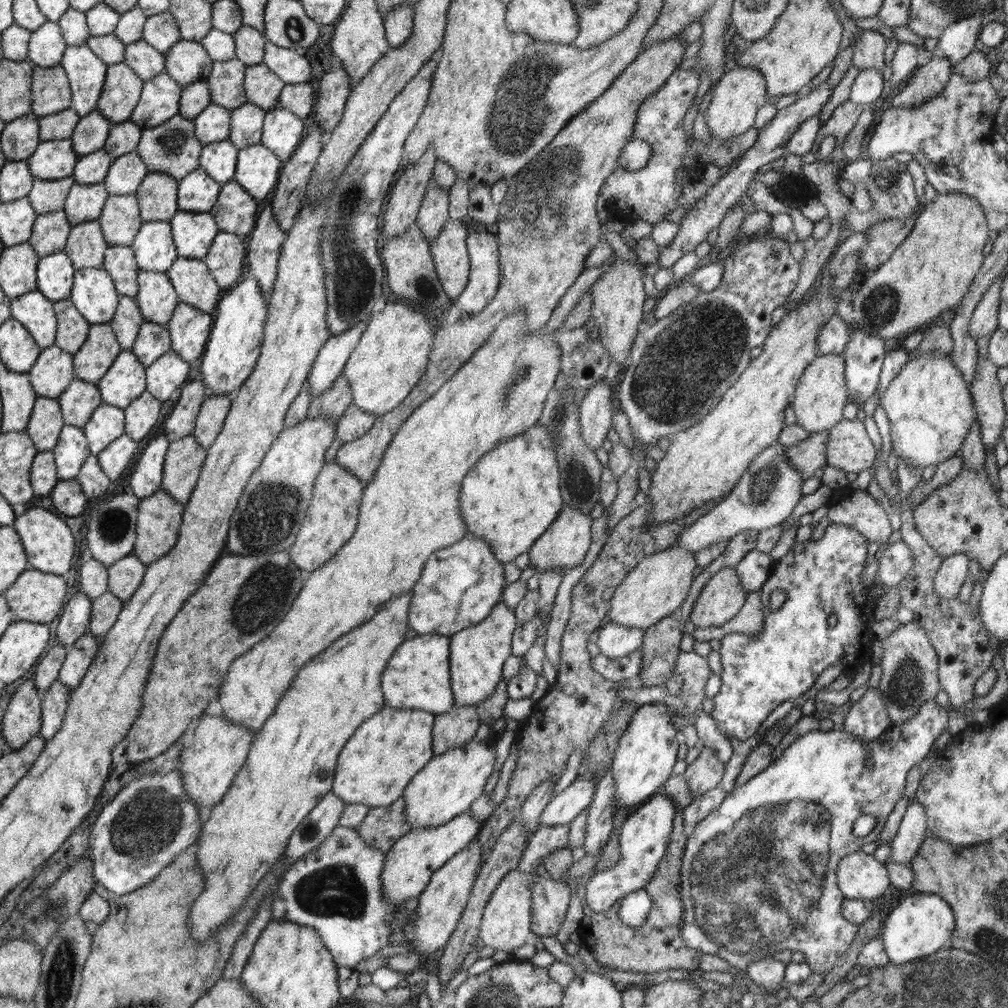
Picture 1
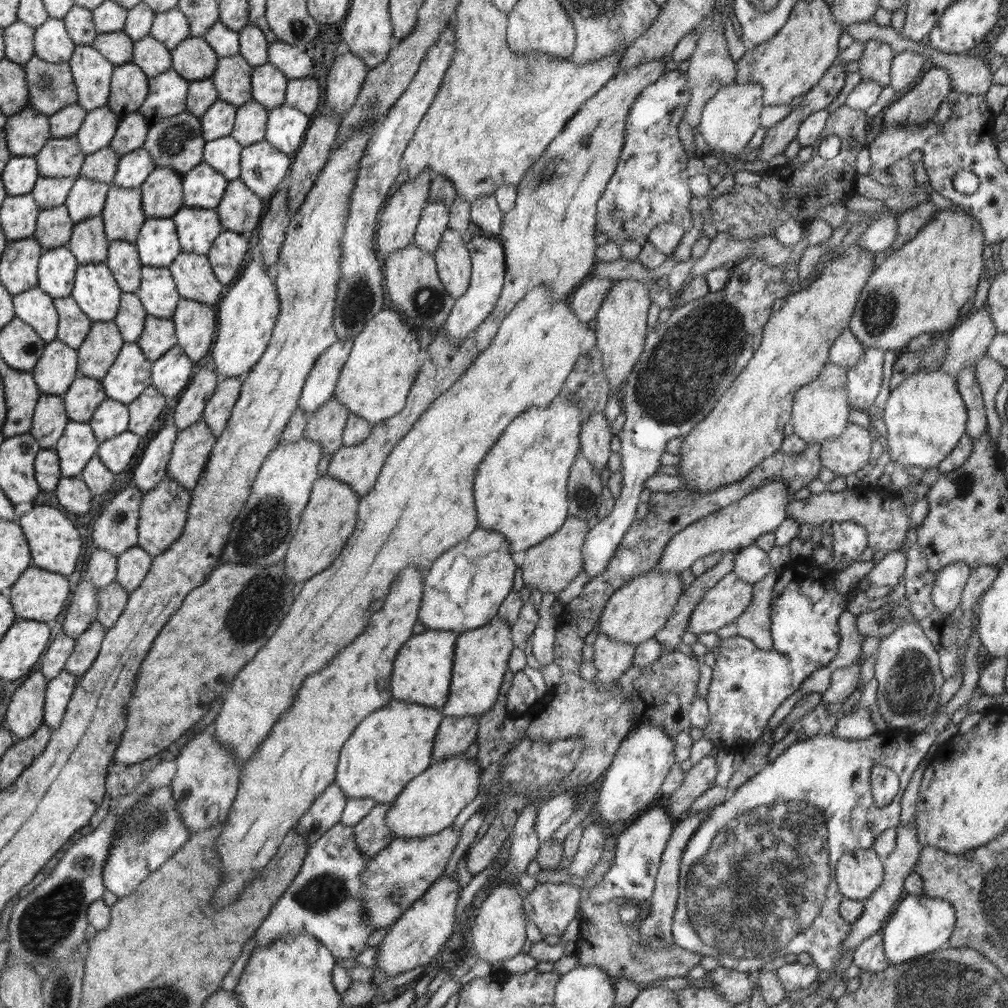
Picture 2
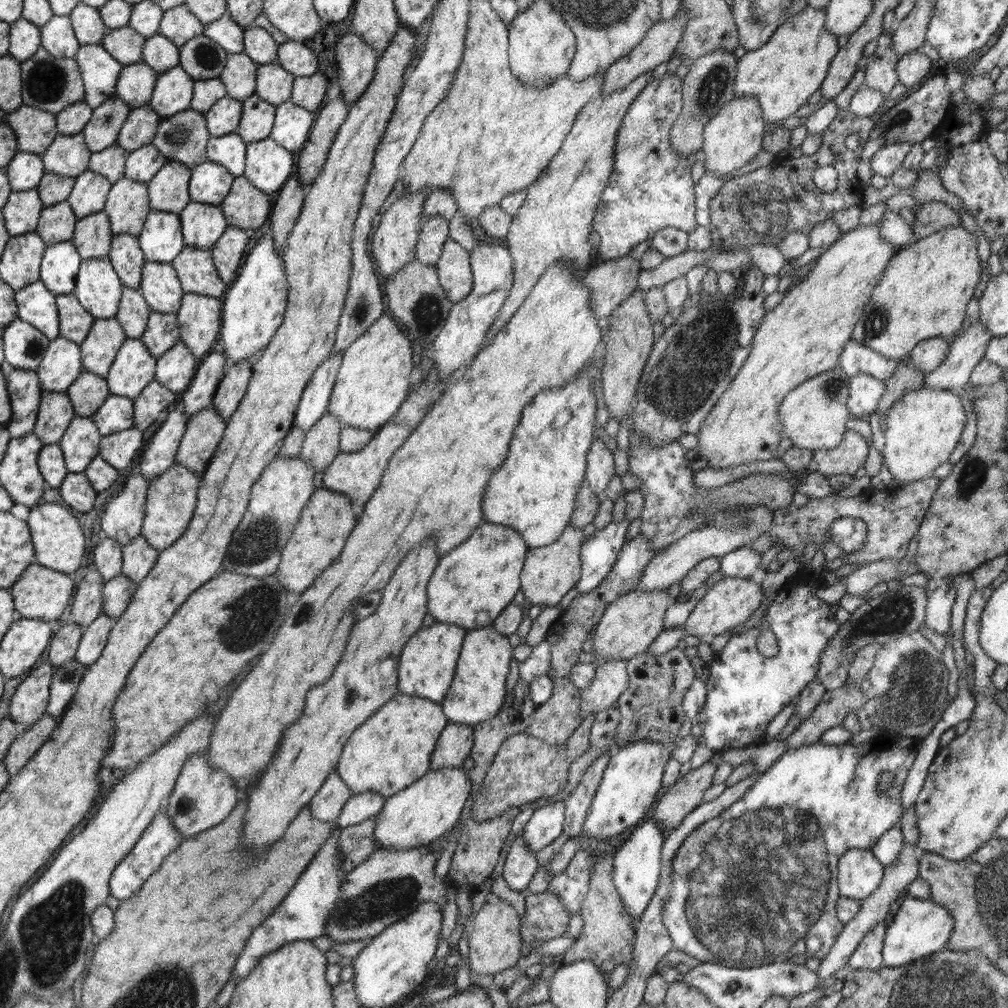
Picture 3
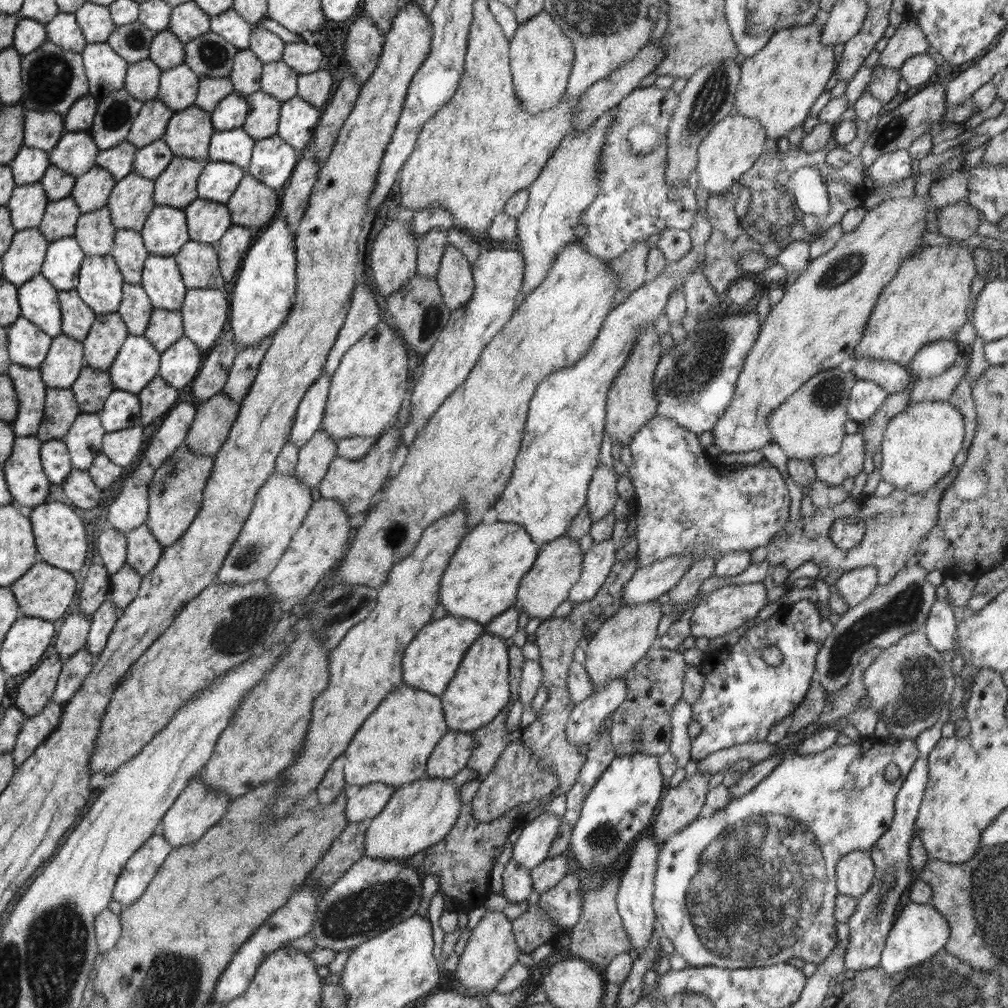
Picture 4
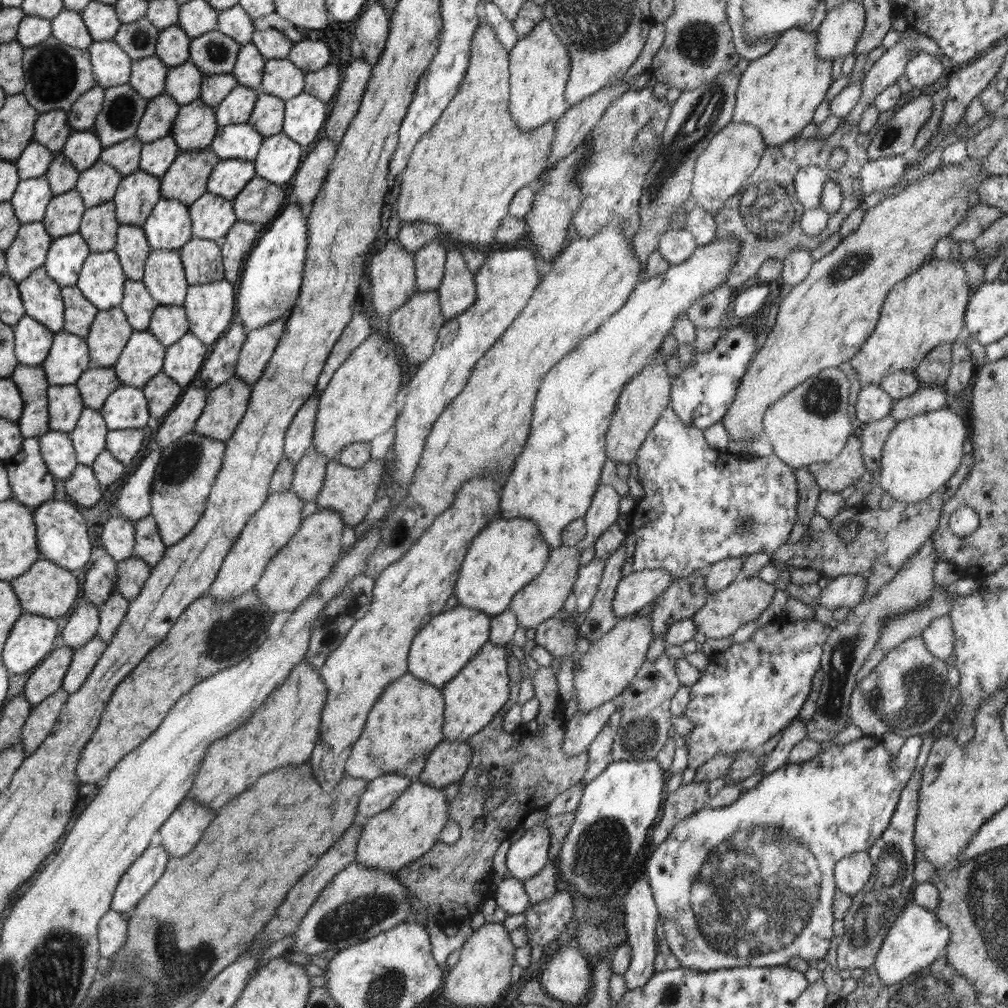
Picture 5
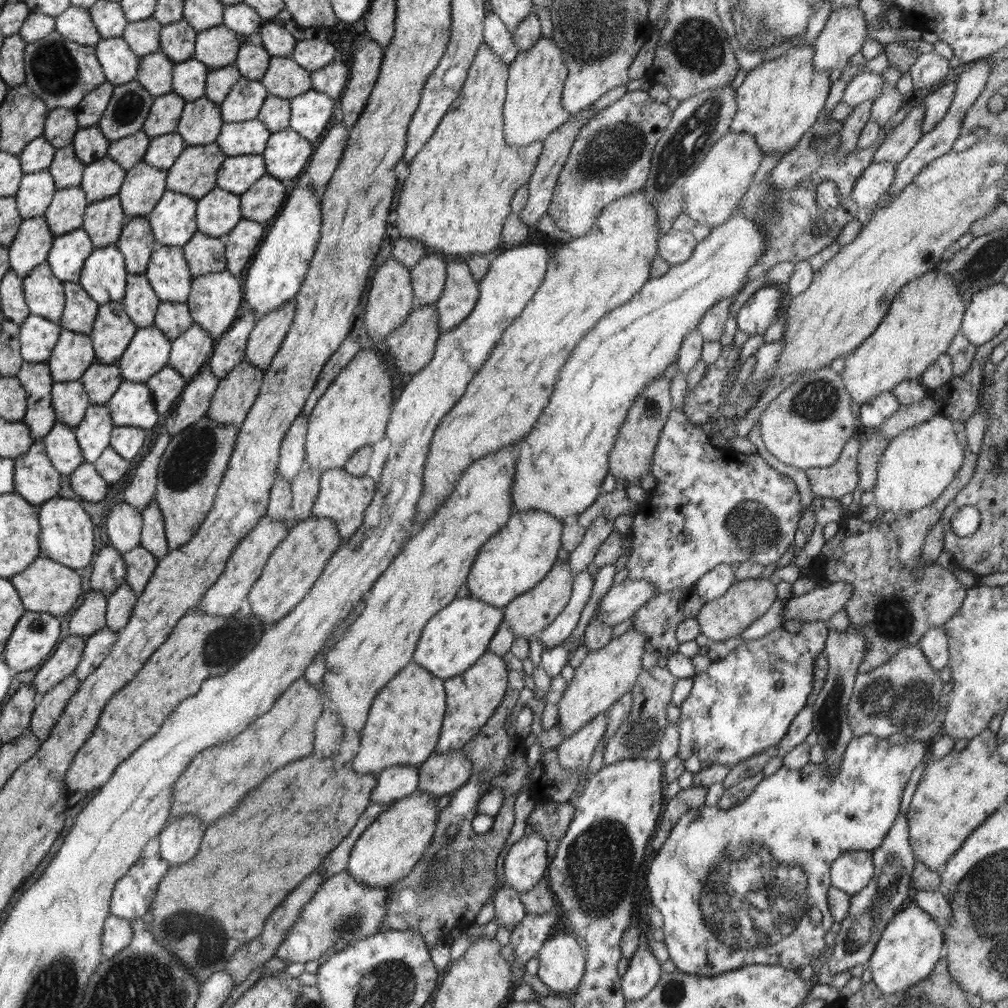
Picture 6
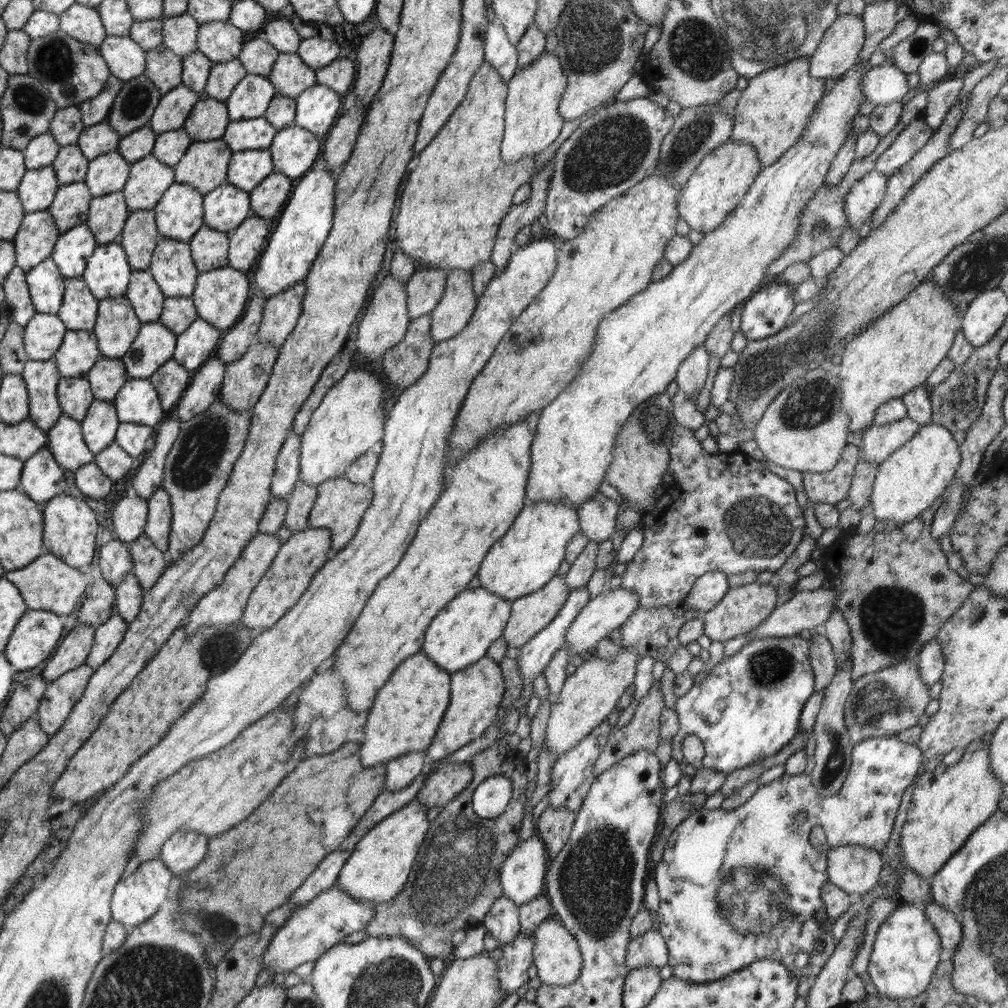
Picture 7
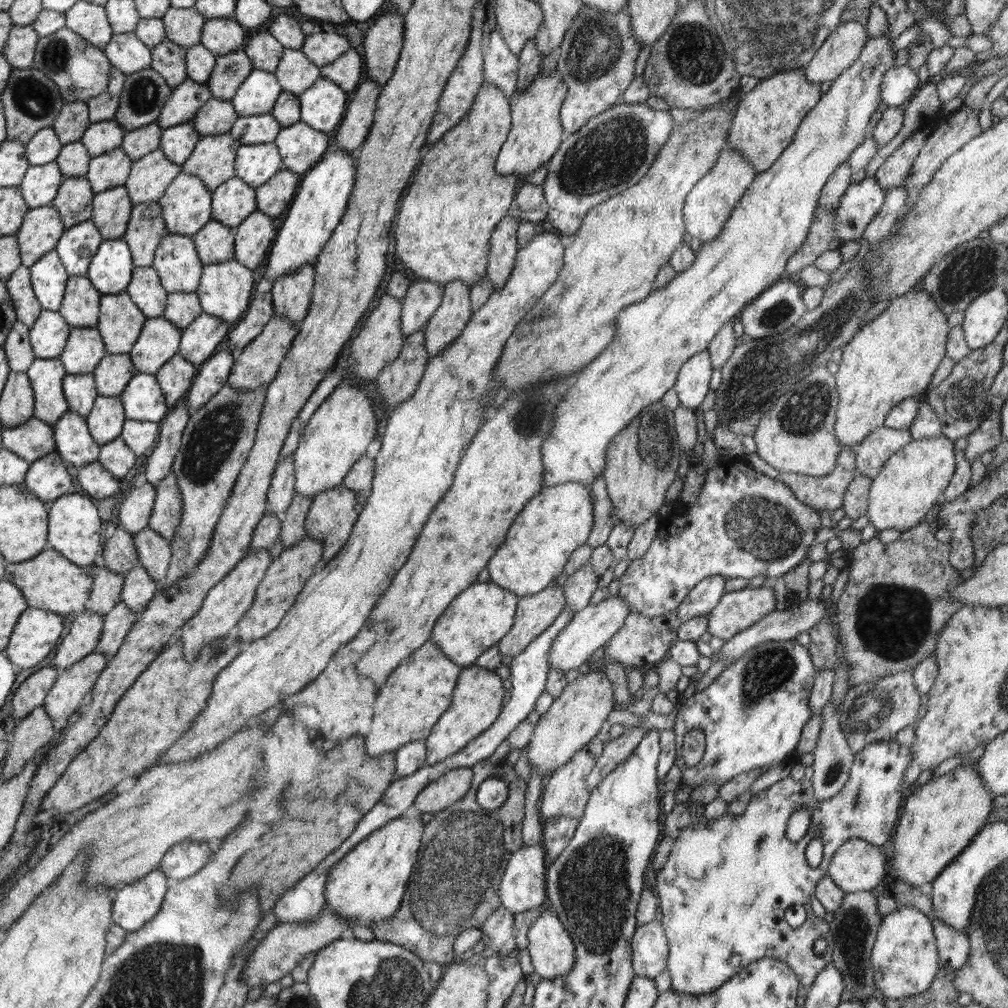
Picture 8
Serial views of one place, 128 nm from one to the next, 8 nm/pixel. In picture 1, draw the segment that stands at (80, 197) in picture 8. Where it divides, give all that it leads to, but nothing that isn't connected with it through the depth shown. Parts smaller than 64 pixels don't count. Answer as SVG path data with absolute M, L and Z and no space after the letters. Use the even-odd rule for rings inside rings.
M63 209L37 215L29 243L38 258L64 251L71 227Z

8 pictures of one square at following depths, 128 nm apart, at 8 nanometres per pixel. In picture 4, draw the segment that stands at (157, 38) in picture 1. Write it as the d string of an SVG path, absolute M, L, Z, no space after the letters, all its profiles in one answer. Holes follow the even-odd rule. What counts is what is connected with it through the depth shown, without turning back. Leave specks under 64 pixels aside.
M189 1L173 8L168 30L174 32L178 39L186 45L189 41L210 31L210 18L202 11L200 5Z

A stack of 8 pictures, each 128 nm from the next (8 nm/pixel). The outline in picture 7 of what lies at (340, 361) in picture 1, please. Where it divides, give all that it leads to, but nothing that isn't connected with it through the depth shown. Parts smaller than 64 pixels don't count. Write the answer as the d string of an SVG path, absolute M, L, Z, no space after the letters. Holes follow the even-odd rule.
M291 431L279 450L270 488L276 499L286 500L300 480L300 443L300 436Z

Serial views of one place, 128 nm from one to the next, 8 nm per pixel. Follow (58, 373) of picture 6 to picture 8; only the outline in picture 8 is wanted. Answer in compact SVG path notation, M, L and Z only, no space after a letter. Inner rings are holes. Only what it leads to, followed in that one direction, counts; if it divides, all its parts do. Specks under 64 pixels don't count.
M71 327L66 348L59 359L67 374L86 374L94 372L106 353L97 327Z

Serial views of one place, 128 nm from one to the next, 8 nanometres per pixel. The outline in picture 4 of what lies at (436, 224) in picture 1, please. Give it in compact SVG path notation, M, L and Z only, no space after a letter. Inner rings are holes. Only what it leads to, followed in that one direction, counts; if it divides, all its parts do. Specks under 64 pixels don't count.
M432 228L417 239L417 274L421 278L436 280L440 262L448 245L447 231L440 228Z

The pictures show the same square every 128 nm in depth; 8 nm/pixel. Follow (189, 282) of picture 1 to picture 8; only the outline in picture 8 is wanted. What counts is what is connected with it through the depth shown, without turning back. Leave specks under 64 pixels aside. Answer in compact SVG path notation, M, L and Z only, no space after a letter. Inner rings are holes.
M210 219L192 236L202 264L218 264L234 259L234 229Z

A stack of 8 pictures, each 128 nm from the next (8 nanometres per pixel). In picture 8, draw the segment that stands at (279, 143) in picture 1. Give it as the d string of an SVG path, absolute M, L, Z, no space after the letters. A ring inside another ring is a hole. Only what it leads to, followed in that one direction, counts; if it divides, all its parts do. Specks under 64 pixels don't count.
M319 77L299 99L300 121L318 132L329 133L342 122L350 96L340 85Z

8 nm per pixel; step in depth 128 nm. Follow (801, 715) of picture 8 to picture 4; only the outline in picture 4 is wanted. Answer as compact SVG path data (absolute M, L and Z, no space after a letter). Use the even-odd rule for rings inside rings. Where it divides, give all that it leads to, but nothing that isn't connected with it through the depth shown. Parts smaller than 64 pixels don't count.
M803 599L793 604L782 603L768 620L746 631L738 642L730 646L730 652L720 657L720 660L712 666L712 670L705 675L702 693L692 704L692 718L701 726L701 731L692 741L691 760L699 763L709 754L724 748L765 741L771 728L782 722L786 716L792 715L806 696L815 673L818 651L832 632L832 624L819 614L818 606L810 602L810 599ZM764 646L776 646L780 650L783 657L778 666L770 666L764 662L762 658Z

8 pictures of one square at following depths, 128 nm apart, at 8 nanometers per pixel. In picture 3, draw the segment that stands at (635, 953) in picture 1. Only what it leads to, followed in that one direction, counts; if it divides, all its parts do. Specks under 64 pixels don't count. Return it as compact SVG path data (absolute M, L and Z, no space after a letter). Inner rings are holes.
M609 852L599 862L593 864L593 869L590 871L589 891L579 912L584 920L582 933L564 952L562 964L588 960L602 973L608 974L618 964L630 965L635 945L635 923L617 893L612 880L612 870L614 870L613 852Z

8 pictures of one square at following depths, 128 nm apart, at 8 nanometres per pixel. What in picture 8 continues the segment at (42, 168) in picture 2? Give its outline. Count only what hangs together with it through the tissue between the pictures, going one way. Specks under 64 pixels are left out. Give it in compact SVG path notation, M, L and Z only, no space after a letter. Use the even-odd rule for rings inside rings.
M116 119L91 123L79 141L86 149L90 158L111 152L123 144L126 131Z

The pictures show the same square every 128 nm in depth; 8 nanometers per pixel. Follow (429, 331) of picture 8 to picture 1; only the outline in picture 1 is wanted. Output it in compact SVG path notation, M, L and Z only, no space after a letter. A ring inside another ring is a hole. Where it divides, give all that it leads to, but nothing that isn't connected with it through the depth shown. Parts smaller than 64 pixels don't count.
M448 218L436 240L429 243L438 279L453 300L464 292L470 279L466 229L465 221Z

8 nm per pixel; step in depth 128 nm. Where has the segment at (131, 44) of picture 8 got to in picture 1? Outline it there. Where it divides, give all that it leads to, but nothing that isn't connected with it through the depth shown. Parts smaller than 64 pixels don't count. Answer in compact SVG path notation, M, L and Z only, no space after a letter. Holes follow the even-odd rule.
M68 46L61 66L66 72L72 108L80 118L96 110L107 76L108 66L88 46Z

